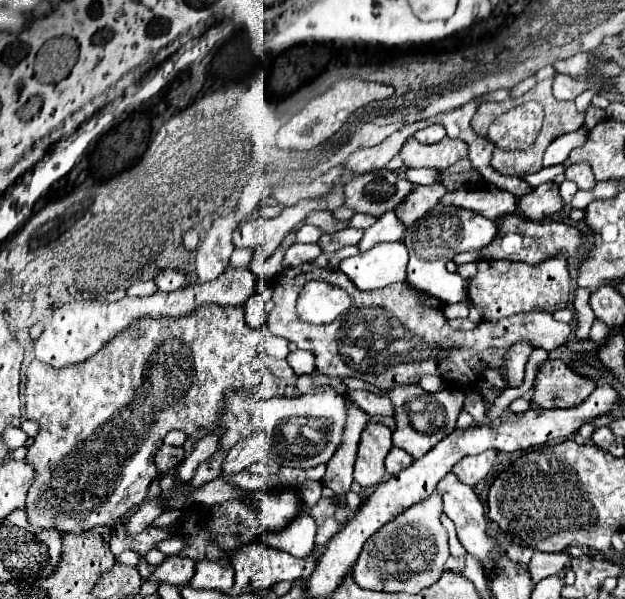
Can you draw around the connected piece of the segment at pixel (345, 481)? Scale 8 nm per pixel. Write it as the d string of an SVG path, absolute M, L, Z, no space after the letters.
M347 402L347 408L349 408L349 418L345 424L343 442L337 448L337 452L333 454L333 458L327 462L327 472L321 480L321 484L331 488L337 496L345 496L351 490L353 464L355 464L355 456L357 456L359 436L369 418L369 416L365 416L365 412L361 412L357 406L351 406L349 402Z

